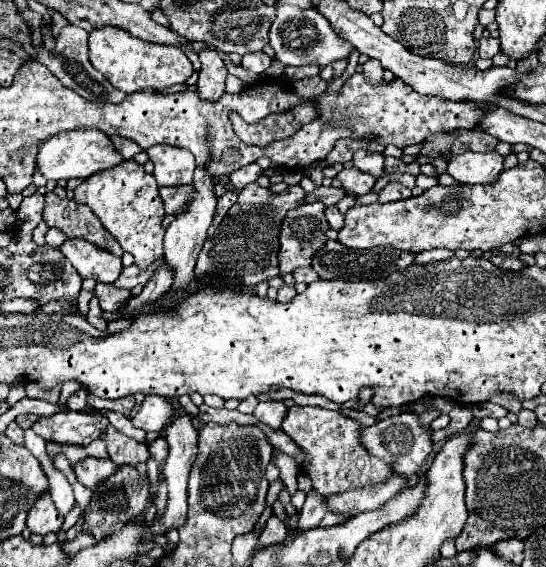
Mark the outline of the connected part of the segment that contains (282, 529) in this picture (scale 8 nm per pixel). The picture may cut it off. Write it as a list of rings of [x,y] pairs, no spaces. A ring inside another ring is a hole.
[[[271,515],[271,517],[267,519],[265,529],[263,529],[261,535],[259,535],[257,549],[259,549],[261,545],[271,545],[273,541],[283,541],[285,537],[287,537],[287,527],[285,527],[285,523],[283,523],[277,515]]]

